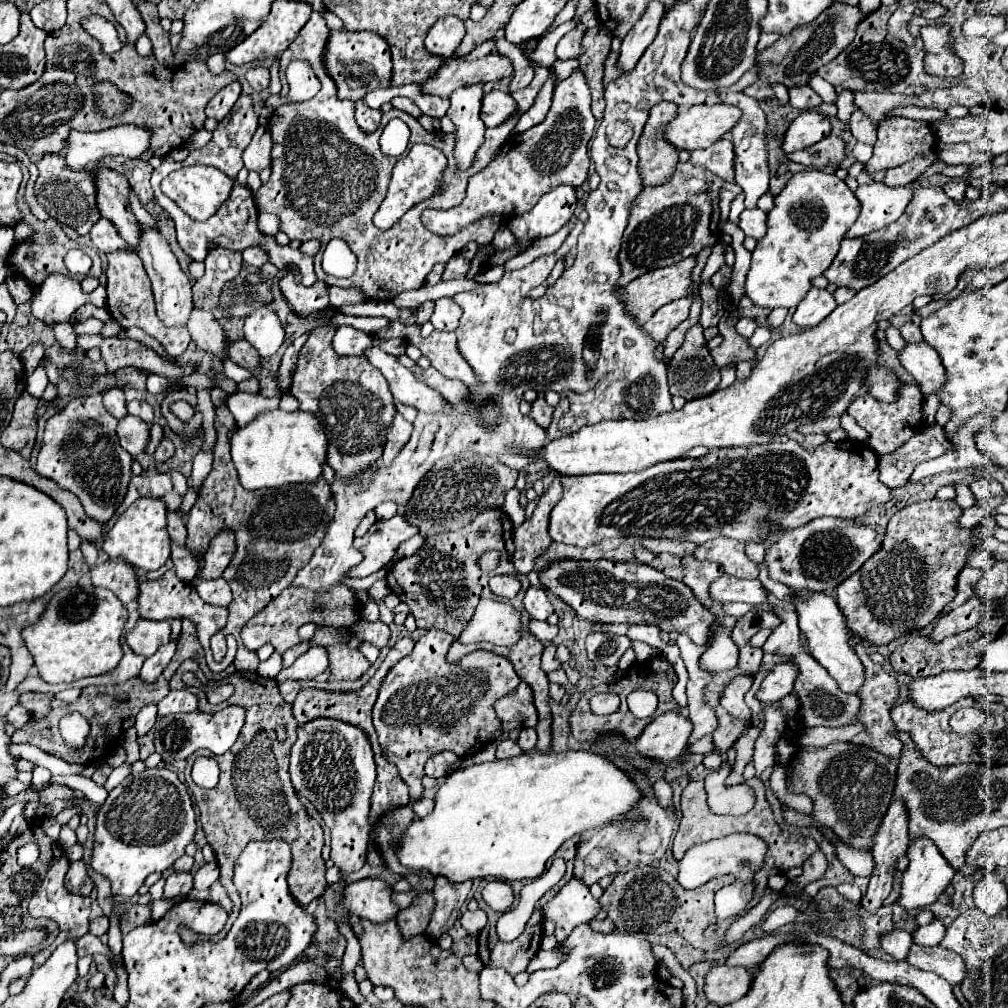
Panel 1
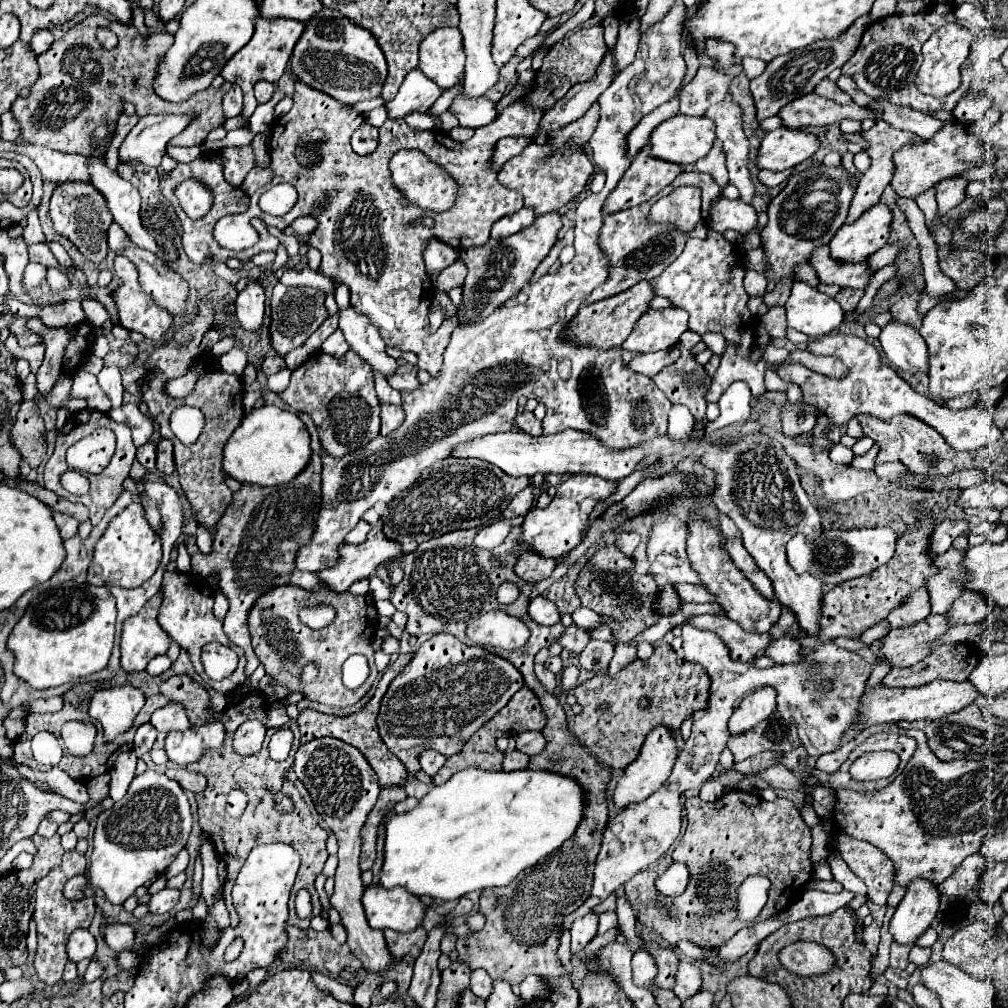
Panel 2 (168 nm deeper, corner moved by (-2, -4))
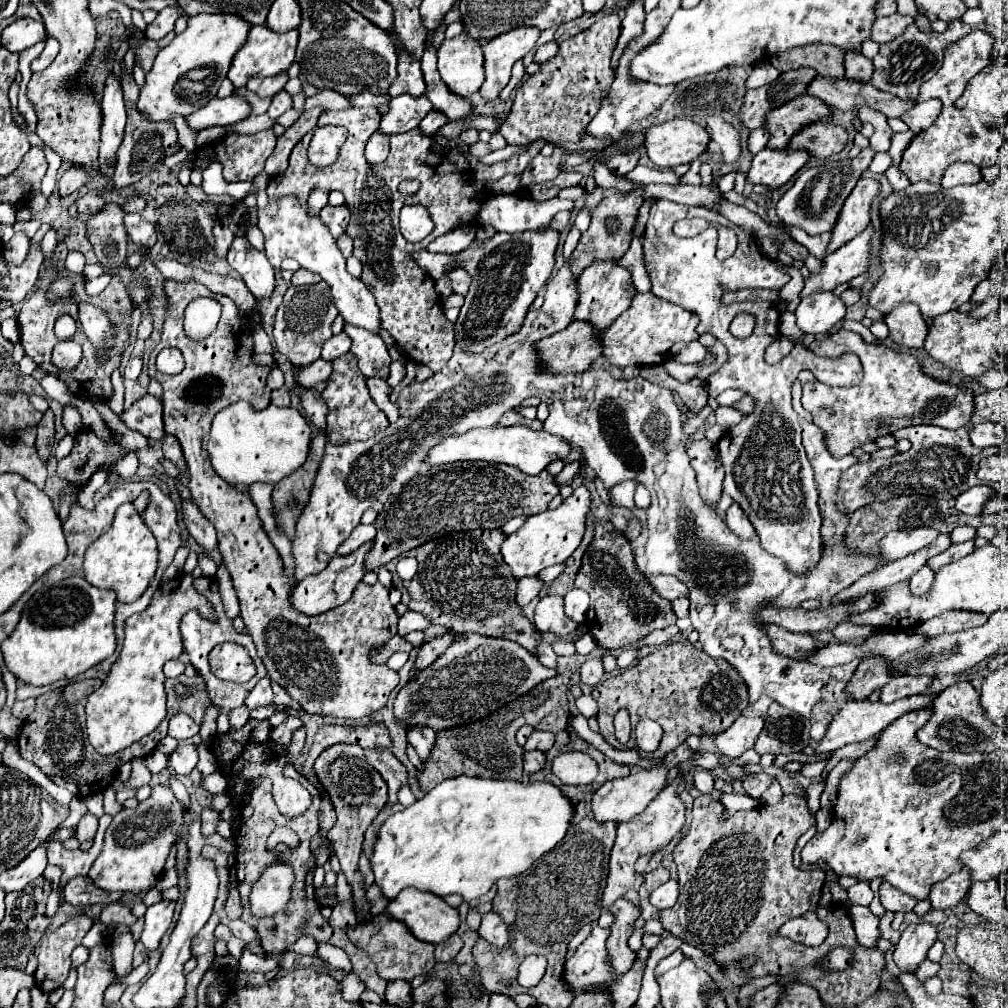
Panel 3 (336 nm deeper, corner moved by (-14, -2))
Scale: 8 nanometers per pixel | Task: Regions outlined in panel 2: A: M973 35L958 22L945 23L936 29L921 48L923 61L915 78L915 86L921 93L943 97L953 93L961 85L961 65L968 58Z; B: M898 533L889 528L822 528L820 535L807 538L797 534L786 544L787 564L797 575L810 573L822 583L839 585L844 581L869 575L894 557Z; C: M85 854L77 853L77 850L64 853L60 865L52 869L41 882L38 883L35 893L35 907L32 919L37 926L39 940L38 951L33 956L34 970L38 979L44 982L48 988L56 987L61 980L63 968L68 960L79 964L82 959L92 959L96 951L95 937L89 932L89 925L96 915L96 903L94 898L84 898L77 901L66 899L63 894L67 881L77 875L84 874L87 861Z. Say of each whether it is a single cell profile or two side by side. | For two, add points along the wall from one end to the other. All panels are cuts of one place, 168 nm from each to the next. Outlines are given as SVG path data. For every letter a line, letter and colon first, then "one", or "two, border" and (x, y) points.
A: one
B: one
C: two, border (87, 928), (77, 928), (68, 937), (66, 942), (66, 955), (68, 959)

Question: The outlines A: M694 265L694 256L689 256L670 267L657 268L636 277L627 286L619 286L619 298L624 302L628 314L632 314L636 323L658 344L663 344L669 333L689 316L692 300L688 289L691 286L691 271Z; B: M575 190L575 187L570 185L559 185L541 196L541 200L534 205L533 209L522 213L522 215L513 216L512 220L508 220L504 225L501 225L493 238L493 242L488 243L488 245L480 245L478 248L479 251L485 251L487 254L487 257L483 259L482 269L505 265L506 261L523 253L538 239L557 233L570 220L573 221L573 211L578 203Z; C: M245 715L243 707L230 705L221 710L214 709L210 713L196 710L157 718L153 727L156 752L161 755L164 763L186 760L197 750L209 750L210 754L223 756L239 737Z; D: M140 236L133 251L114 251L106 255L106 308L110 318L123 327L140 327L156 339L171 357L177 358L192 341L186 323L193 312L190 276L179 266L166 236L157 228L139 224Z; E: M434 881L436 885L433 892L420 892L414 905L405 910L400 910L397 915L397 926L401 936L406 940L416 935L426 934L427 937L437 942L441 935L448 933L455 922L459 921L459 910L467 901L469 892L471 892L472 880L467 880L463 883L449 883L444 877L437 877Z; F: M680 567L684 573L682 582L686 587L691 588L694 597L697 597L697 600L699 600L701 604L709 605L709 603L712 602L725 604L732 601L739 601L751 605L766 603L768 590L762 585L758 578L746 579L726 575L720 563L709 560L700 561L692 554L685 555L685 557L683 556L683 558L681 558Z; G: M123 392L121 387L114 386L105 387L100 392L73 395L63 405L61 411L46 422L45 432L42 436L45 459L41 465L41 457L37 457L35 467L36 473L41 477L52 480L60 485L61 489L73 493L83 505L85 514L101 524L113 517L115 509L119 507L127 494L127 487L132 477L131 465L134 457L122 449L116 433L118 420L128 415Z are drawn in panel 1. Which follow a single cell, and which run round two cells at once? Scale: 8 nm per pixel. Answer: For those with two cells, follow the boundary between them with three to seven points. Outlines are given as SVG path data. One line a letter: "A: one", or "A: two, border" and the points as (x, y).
A: two, border (688, 296), (666, 302), (642, 326)
B: two, border (505, 223), (512, 232), (515, 243), (510, 248), (500, 251), (493, 245), (493, 242)
C: one
D: two, border (134, 250), (150, 281), (156, 314), (170, 326), (184, 327)
E: two, border (432, 892), (434, 904), (425, 929), (426, 933)
F: two, border (724, 575), (719, 576), (708, 587), (707, 599), (709, 602)
G: two, border (100, 392), (103, 406), (117, 420)

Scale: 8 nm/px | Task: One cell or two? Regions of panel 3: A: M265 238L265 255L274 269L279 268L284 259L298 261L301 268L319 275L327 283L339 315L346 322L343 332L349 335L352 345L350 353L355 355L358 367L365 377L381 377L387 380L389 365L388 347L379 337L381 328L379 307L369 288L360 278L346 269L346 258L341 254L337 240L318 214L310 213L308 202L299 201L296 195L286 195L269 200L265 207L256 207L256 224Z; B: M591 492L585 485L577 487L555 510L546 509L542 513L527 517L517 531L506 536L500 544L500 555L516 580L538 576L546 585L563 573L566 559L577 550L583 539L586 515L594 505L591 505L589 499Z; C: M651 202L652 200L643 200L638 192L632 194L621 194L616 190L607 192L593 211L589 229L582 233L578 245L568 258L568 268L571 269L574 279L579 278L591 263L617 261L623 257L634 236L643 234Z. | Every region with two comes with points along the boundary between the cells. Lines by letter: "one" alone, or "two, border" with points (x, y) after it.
A: two, border (346, 322), (362, 326), (377, 334)
B: two, border (564, 562), (551, 564), (542, 569), (537, 575)
C: two, border (643, 200), (637, 210), (633, 229), (634, 235)

